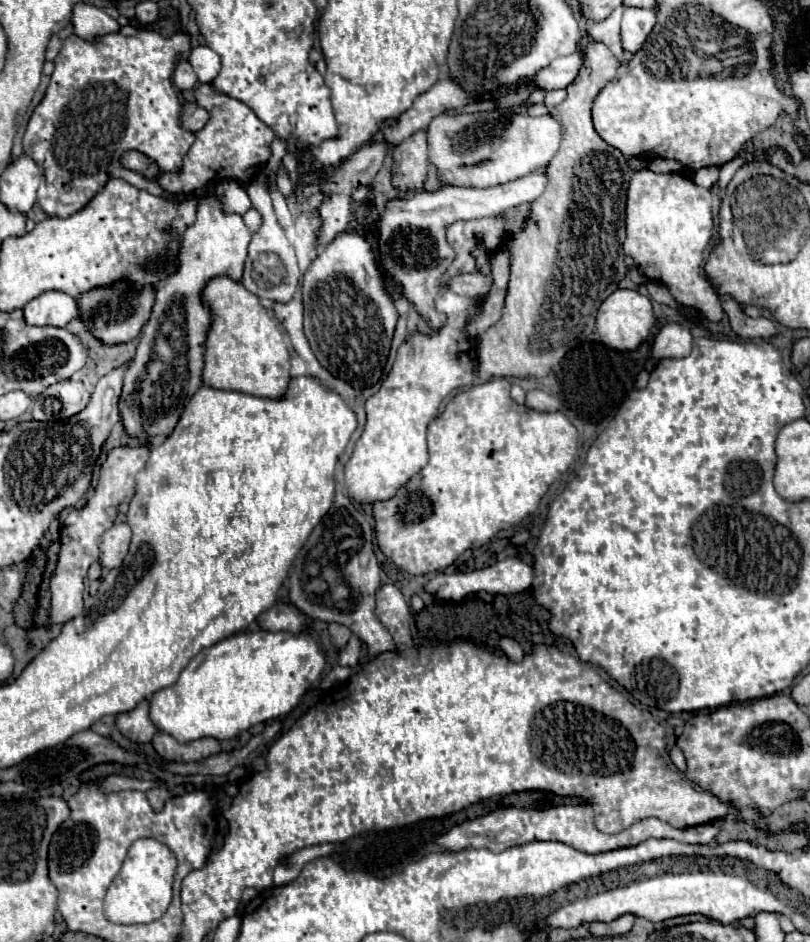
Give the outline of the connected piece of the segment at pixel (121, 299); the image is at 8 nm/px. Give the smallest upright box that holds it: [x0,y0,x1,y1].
[76,281,156,345]

